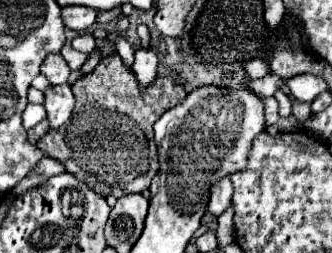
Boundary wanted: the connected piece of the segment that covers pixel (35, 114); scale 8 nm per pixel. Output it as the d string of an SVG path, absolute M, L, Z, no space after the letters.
M28 104L23 112L22 123L25 130L34 127L38 122L46 118L46 111L43 104Z

